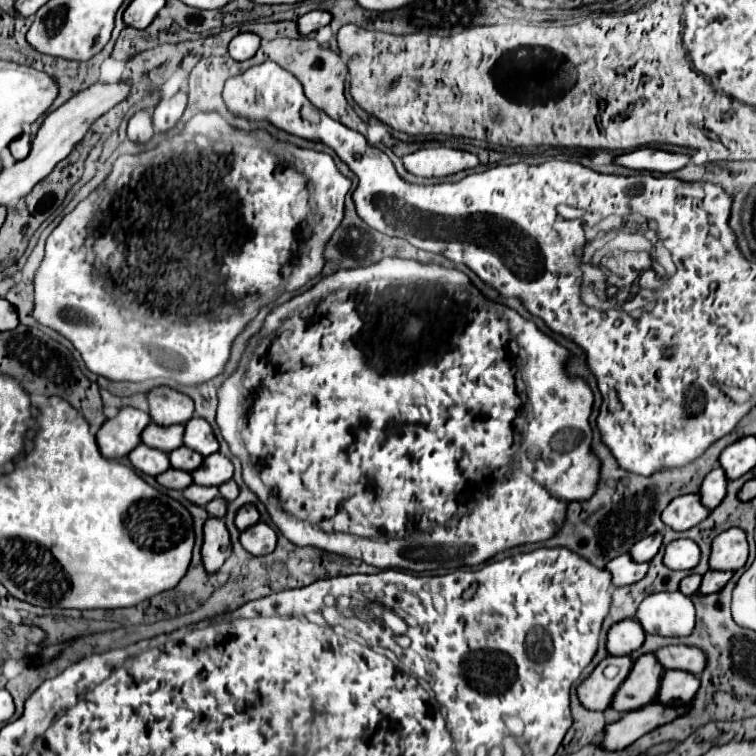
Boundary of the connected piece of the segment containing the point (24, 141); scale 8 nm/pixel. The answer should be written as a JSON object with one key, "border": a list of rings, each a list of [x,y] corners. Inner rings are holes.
{"border":[[[23,133],[21,137],[17,137],[17,139],[13,139],[13,141],[9,143],[9,151],[11,151],[11,155],[13,155],[17,161],[25,159],[25,157],[29,155],[29,149],[31,149],[31,137],[29,137],[29,133]]]}

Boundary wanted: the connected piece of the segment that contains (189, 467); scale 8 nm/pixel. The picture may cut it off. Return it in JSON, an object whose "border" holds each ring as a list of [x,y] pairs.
{"border":[[[179,447],[179,449],[169,453],[169,461],[171,461],[173,469],[181,469],[181,471],[191,473],[193,469],[197,469],[201,465],[203,457],[197,451],[189,449],[189,447]]]}

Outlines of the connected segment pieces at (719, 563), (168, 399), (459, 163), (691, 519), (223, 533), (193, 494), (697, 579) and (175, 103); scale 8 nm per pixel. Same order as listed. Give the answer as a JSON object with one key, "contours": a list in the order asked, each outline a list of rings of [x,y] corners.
{"contours":[[[[727,529],[717,535],[711,545],[709,569],[711,571],[735,571],[745,565],[749,555],[747,539],[741,529]]],[[[155,387],[147,393],[149,415],[157,425],[187,423],[193,417],[193,401],[185,393],[171,387]]],[[[449,147],[419,149],[403,157],[403,167],[415,177],[447,177],[473,169],[477,163],[479,159],[473,153]]],[[[681,495],[665,507],[661,519],[673,531],[687,531],[699,525],[707,515],[709,511],[701,505],[699,495]]],[[[209,517],[203,525],[203,545],[201,545],[201,559],[207,573],[217,573],[221,565],[231,555],[231,541],[225,523],[217,517]]],[[[189,485],[185,491],[183,491],[183,497],[195,505],[207,505],[209,501],[213,501],[215,497],[219,495],[219,489],[217,487],[201,487],[201,485]]],[[[687,575],[685,581],[681,581],[679,591],[685,593],[685,595],[695,595],[699,585],[701,585],[701,575]]],[[[179,91],[177,95],[173,95],[169,99],[161,99],[153,111],[155,129],[161,133],[173,129],[185,111],[185,105],[187,105],[187,93],[185,91]]]]}

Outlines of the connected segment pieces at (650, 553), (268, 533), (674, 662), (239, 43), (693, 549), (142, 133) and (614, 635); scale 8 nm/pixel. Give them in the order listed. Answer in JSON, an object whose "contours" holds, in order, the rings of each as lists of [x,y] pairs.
{"contours":[[[[661,533],[653,535],[653,537],[645,537],[641,541],[637,541],[637,545],[633,545],[633,549],[629,551],[629,555],[633,557],[633,561],[639,561],[639,563],[649,563],[657,551],[661,547]]],[[[255,523],[249,529],[241,531],[239,541],[247,553],[253,553],[255,557],[259,557],[259,555],[269,555],[275,549],[277,535],[273,527],[265,523]]],[[[669,645],[653,653],[663,669],[679,669],[693,675],[699,675],[705,669],[705,655],[697,647],[687,645]]],[[[239,33],[229,43],[229,55],[235,61],[251,59],[259,49],[259,37],[255,33]]],[[[689,539],[671,541],[665,547],[663,565],[673,571],[689,571],[699,563],[699,547]]],[[[145,111],[135,113],[129,119],[129,127],[127,127],[127,137],[133,143],[147,143],[153,137],[153,125],[151,125],[151,117]]],[[[635,619],[615,623],[607,633],[607,653],[609,655],[631,655],[645,641],[645,631]]]]}

